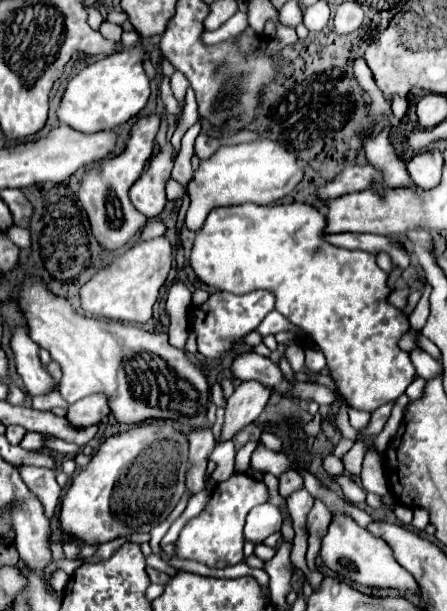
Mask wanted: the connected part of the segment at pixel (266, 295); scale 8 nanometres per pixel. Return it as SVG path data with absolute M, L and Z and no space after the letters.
M254 290L242 296L230 292L214 292L202 306L192 306L188 310L190 330L196 334L198 352L204 358L218 360L234 350L234 346L242 344L242 338L256 330L256 326L264 320L268 312L274 310L274 296L268 290Z

